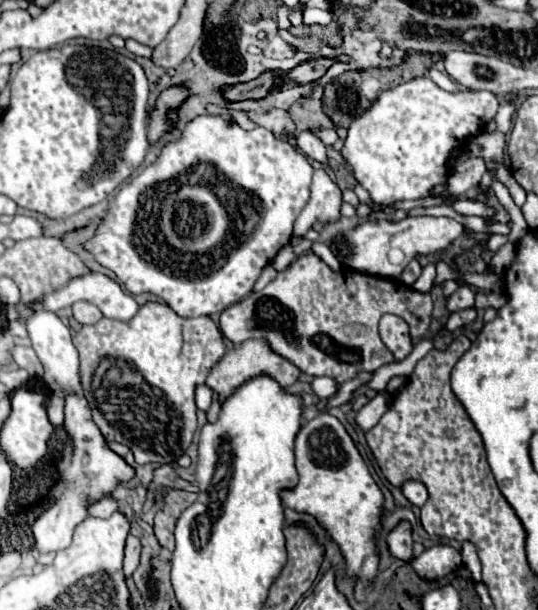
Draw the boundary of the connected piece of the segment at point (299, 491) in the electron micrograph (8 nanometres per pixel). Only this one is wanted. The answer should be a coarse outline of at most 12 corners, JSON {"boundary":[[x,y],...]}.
{"boundary":[[321,412],[299,428],[283,504],[317,516],[369,584],[383,494]]}

